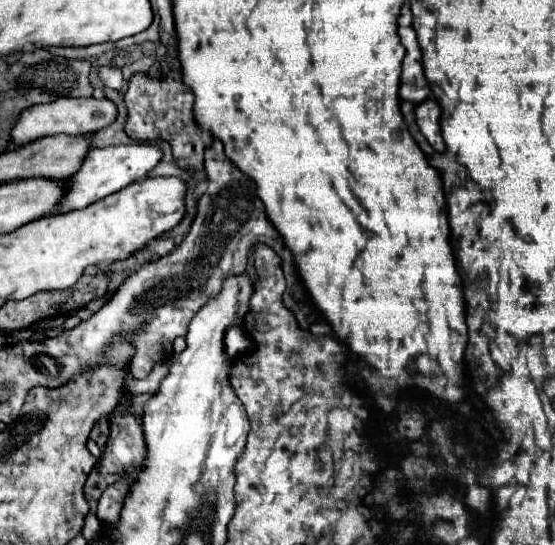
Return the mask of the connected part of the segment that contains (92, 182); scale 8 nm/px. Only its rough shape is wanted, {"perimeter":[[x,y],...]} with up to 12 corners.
{"perimeter":[[151,143],[91,149],[59,213],[143,181],[161,161]]}

